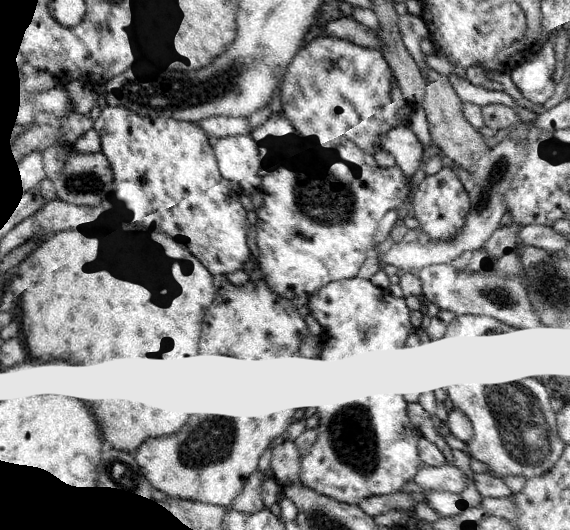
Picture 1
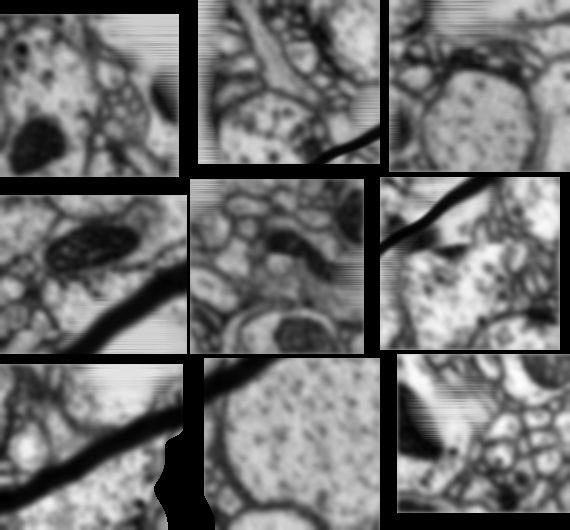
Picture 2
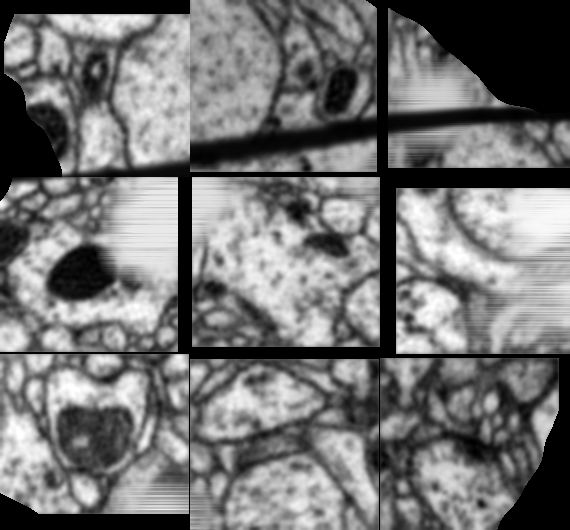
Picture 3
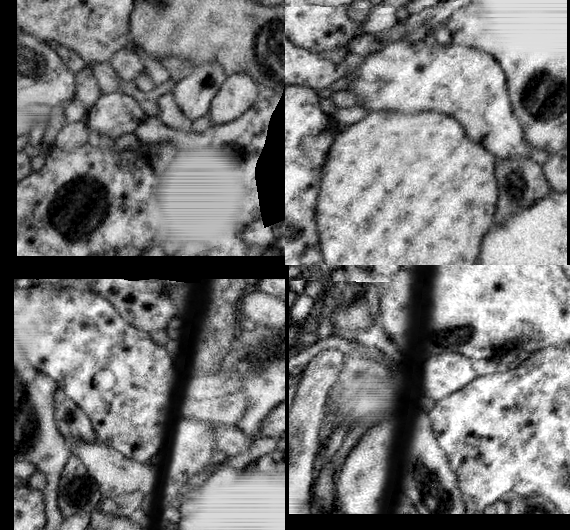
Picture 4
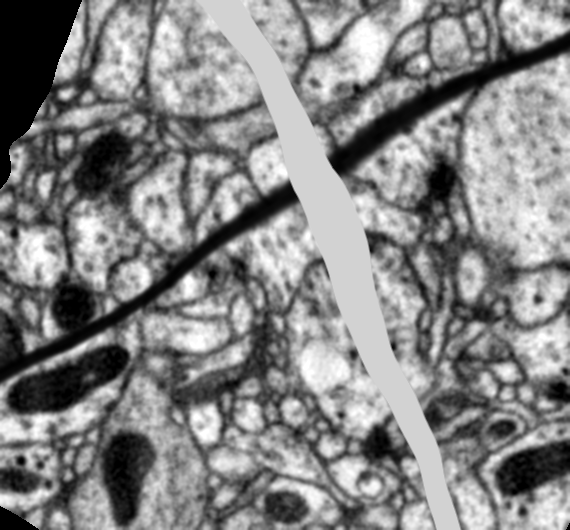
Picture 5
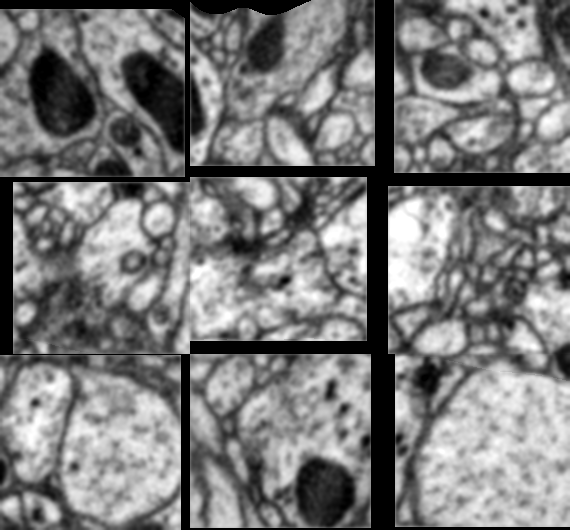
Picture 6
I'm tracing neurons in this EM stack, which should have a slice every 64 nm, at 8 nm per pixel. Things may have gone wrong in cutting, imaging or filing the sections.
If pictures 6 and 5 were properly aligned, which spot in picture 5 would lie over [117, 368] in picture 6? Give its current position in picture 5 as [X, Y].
[163, 127]

